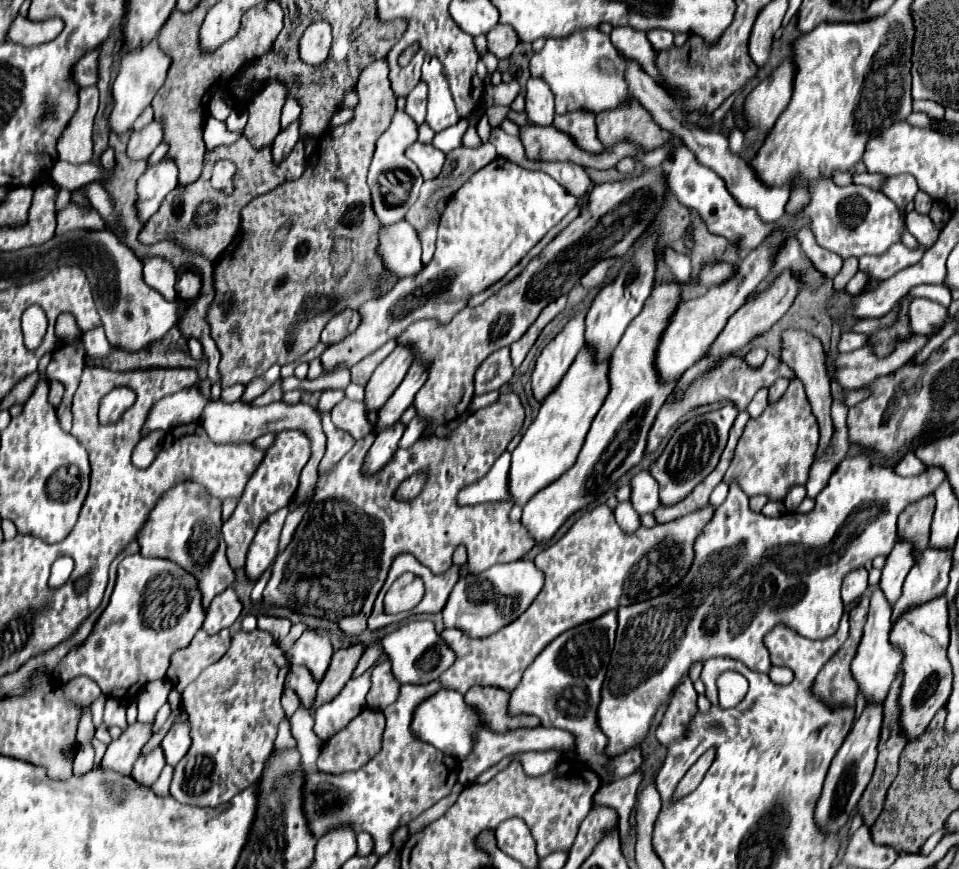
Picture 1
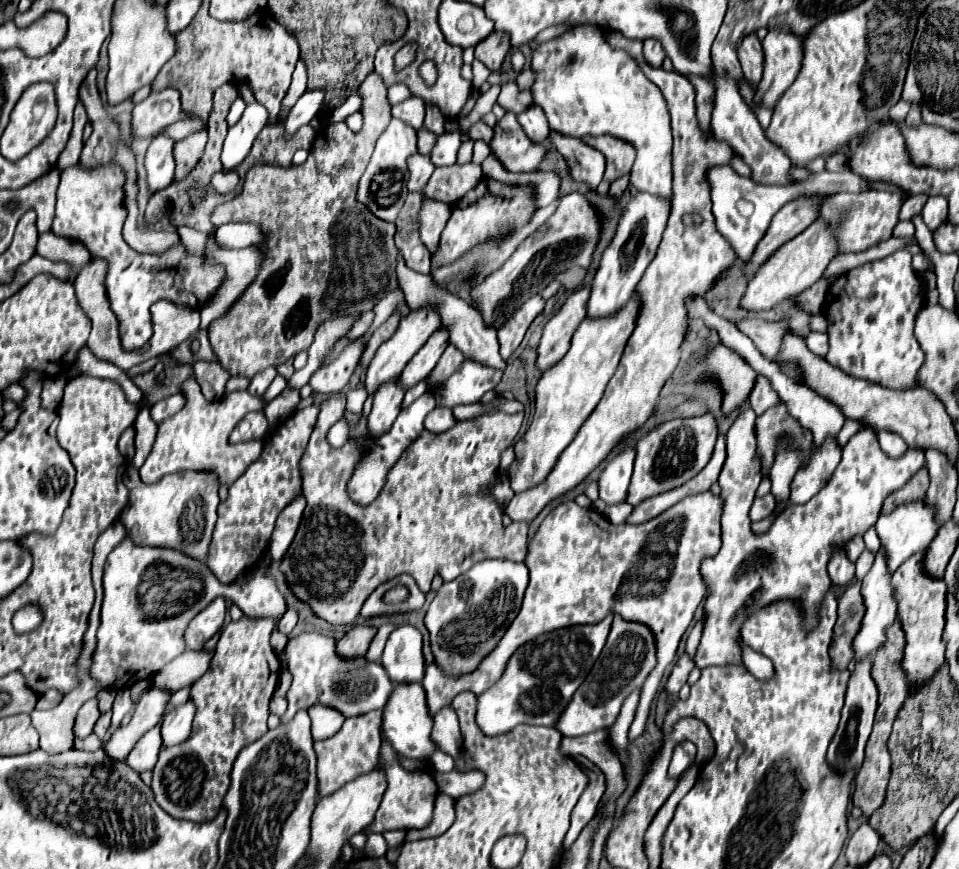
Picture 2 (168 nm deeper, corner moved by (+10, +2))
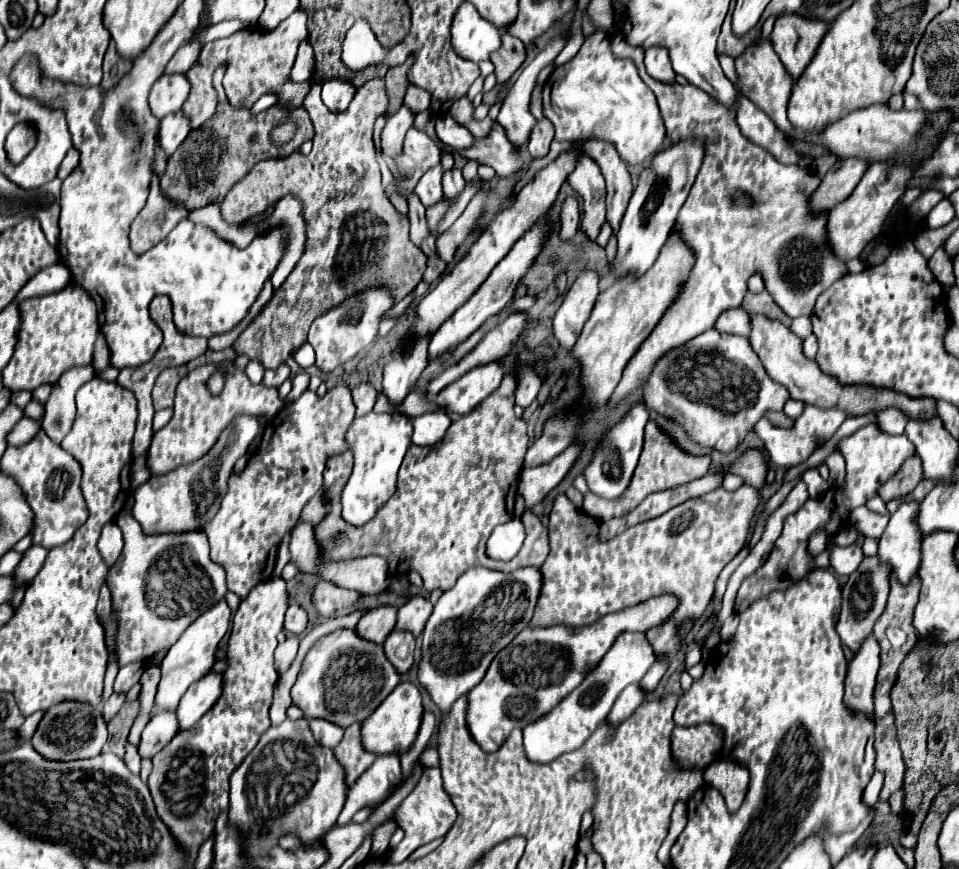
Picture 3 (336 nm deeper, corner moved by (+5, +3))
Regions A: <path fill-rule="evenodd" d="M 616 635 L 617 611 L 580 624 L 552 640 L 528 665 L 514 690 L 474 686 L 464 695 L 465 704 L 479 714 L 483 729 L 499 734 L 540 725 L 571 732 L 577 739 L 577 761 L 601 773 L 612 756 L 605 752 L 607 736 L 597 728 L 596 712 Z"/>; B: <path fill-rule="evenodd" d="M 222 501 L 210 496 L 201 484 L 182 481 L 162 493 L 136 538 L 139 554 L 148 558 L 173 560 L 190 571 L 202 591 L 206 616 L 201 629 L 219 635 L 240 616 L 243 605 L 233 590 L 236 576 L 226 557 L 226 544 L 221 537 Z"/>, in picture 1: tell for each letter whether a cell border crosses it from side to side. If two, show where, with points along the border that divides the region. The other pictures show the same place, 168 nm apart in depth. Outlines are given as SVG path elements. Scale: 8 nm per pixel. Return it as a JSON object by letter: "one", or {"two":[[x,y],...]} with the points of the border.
{"A":{"two":[[509,691],[506,700],[506,712],[512,716],[518,714],[535,716],[541,724]]},"B":{"two":[[232,587],[228,587],[220,592],[206,608]]}}

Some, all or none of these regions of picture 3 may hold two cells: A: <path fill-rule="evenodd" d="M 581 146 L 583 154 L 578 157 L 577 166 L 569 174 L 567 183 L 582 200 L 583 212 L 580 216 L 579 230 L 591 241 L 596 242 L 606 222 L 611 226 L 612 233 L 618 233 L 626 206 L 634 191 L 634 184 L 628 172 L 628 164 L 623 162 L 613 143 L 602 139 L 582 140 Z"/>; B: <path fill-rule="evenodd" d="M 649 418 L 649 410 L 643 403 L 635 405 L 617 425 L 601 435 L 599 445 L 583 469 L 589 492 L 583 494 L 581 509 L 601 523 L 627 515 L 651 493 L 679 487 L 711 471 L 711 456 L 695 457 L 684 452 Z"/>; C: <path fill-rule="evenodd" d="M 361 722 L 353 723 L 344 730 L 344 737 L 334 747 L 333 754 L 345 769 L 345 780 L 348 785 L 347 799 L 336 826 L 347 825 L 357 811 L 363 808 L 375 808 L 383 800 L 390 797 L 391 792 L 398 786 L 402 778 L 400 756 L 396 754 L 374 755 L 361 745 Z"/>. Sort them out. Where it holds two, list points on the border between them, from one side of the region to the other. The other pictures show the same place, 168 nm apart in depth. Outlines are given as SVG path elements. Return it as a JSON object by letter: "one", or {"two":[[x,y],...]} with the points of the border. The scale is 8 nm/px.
{"A":{"two":[[583,154],[586,154],[598,166],[604,179],[606,221]]},"B":{"two":[[649,420],[643,428],[641,452],[627,487],[612,499],[589,492]]},"C":{"two":[[377,756],[354,782],[348,786]]}}

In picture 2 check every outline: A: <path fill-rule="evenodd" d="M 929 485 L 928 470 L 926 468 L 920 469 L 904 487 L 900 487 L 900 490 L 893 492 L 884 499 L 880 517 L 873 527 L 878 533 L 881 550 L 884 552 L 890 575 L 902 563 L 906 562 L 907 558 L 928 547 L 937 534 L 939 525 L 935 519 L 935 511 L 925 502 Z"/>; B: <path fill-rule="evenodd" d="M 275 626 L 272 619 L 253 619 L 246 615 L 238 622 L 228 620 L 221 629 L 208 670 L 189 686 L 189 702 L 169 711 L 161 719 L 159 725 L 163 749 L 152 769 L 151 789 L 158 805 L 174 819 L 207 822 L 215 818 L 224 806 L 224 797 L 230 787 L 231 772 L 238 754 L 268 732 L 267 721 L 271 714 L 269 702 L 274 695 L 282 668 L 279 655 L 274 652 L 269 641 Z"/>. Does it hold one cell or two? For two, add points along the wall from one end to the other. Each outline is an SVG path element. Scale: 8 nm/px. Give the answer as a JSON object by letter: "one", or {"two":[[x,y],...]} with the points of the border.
{"A":{"two":[[924,501],[909,501],[898,505],[890,513],[881,513]]},"B":{"two":[[189,702],[194,707],[189,736],[175,745],[163,748]]}}

